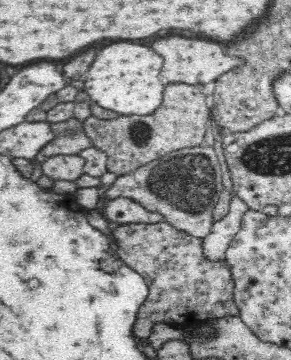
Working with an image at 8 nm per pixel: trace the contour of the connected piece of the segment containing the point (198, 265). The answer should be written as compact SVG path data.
M166 220L118 225L112 232L118 246L118 257L137 271L149 286L150 296L138 312L133 328L135 336L148 338L158 323L183 330L196 329L214 319L240 316L234 303L235 284L230 263L226 258L212 261L206 257L203 239L174 228Z

